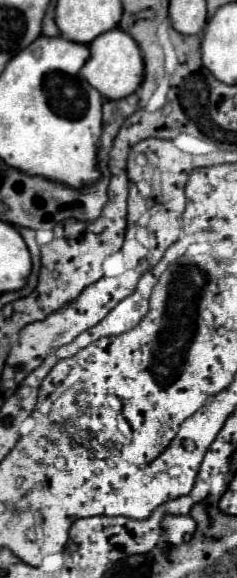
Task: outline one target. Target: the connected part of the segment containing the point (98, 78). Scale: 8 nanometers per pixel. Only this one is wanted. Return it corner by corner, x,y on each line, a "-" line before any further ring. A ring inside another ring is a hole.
114,27
114,29
106,31
106,35
98,35
98,39
94,39
94,43
90,43
88,47
90,47
90,59
82,67
80,75
94,89
98,89
102,97
124,99
138,89
138,85
142,83
142,77
144,77
144,63
142,63
142,55
140,55
136,41
126,31

